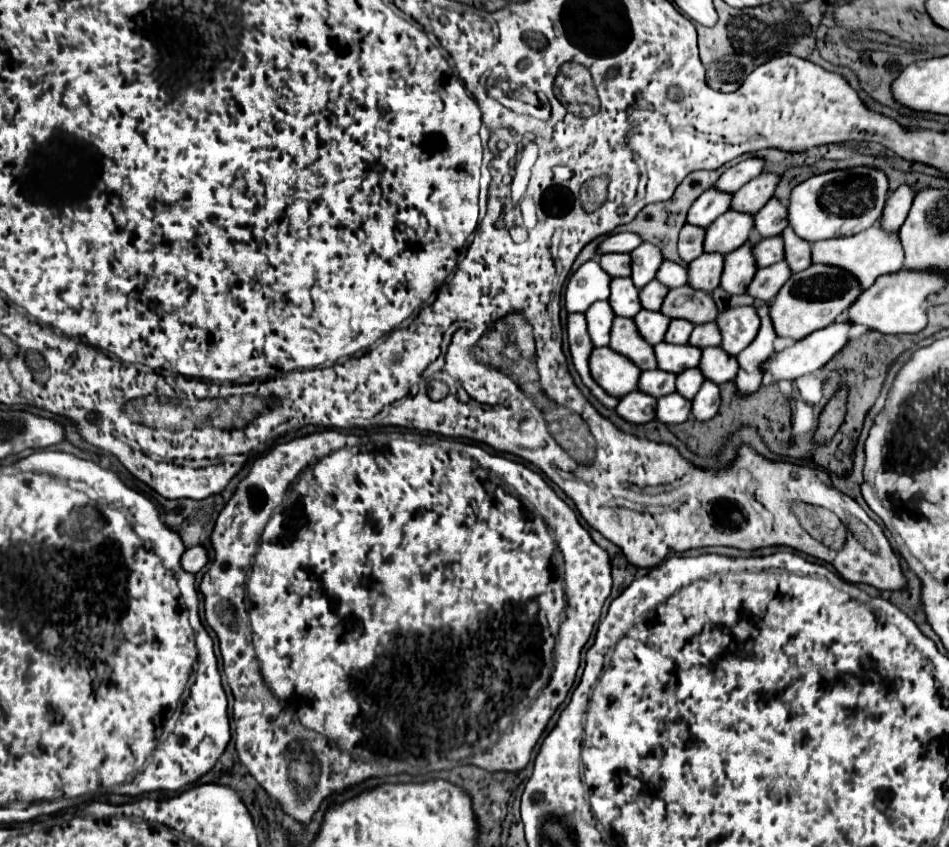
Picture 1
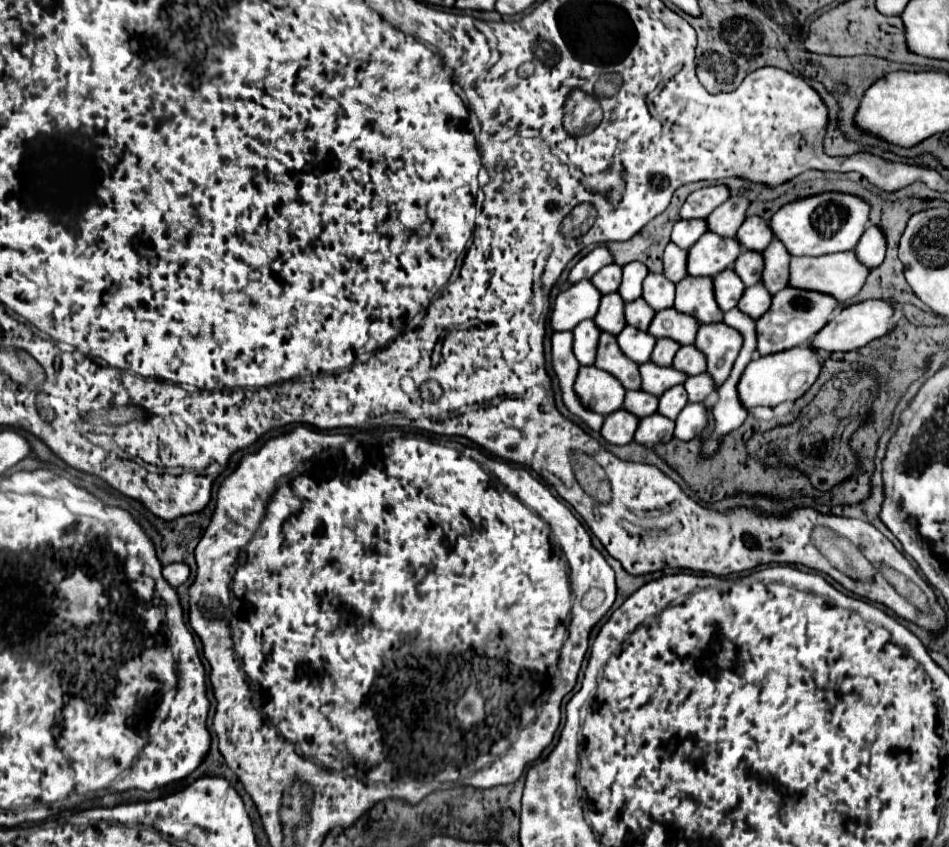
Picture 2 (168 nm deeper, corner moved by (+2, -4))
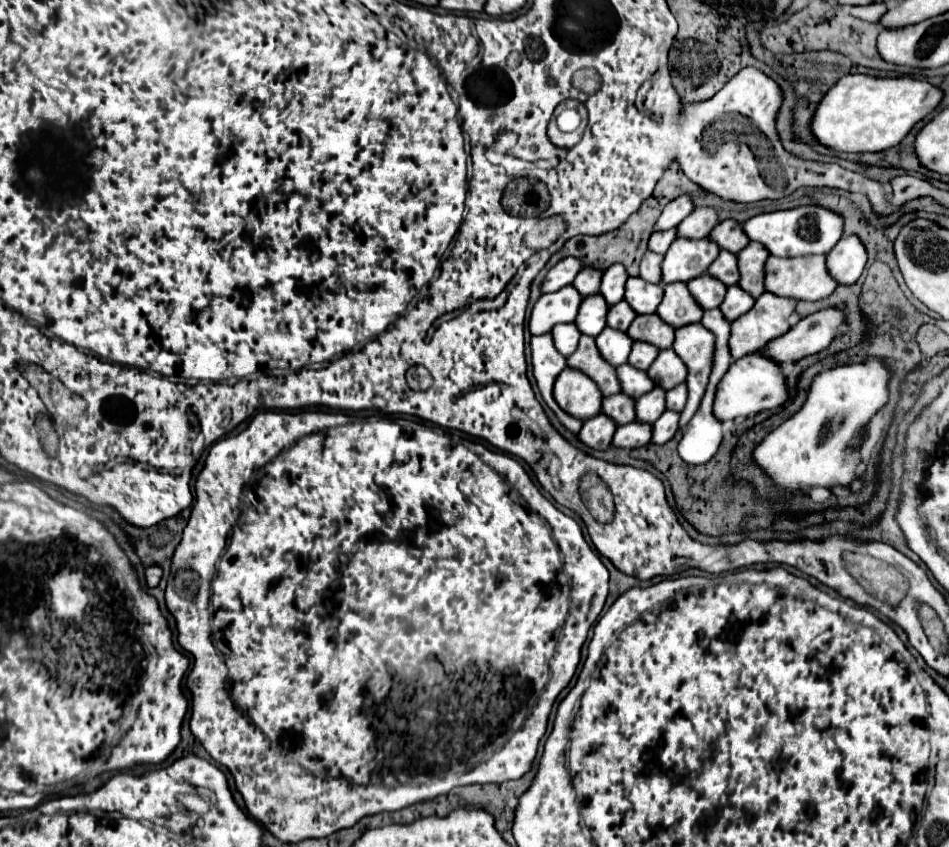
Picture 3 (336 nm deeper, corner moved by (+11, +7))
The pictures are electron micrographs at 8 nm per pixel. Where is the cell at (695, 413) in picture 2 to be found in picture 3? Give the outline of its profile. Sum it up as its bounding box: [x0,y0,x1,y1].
[652,409,680,445]

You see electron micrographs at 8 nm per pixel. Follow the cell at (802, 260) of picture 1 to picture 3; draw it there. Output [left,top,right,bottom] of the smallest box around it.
[738,241,770,299]

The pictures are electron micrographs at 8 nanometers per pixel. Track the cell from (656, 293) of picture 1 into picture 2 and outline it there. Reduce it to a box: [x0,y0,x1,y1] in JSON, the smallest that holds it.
[625,298,655,332]

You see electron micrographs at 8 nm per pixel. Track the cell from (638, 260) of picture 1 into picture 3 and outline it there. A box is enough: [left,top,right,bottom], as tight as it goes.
[600,263,628,305]

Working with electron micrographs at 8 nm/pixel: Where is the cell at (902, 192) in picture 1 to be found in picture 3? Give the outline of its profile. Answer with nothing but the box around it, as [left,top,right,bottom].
[828,233,868,285]

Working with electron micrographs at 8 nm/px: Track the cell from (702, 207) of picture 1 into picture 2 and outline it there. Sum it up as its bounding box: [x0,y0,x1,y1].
[671,220,705,250]

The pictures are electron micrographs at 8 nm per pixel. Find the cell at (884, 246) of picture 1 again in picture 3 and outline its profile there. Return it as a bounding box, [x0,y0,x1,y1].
[766,255,836,301]

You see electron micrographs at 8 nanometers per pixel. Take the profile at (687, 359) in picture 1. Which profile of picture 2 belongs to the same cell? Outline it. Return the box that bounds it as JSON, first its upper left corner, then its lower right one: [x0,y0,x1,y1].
[639,364,685,396]

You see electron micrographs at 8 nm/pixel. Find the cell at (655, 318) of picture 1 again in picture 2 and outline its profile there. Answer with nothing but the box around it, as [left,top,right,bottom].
[617,326,655,364]

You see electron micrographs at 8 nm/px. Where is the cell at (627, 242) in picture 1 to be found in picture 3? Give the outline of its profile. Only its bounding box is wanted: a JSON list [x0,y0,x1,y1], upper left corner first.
[542,257,582,293]

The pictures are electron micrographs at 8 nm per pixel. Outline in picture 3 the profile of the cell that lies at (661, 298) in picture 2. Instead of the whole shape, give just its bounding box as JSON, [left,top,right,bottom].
[624,277,664,315]

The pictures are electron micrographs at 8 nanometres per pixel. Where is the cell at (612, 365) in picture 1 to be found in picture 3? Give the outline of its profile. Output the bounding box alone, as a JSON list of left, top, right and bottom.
[554,369,602,419]

